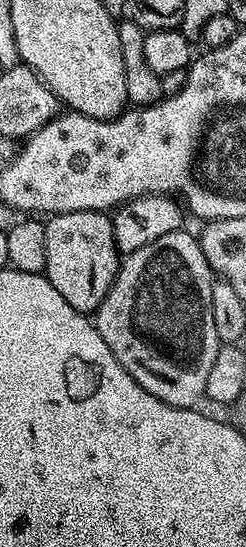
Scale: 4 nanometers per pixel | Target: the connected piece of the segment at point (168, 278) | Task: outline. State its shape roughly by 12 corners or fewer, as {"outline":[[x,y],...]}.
{"outline":[[199,239],[125,255],[94,313],[114,358],[172,408],[222,342]]}

